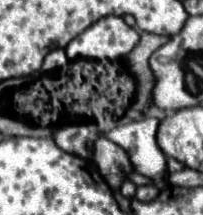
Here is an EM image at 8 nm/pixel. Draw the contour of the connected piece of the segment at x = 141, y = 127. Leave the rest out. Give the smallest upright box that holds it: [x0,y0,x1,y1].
[105,117,167,189]

